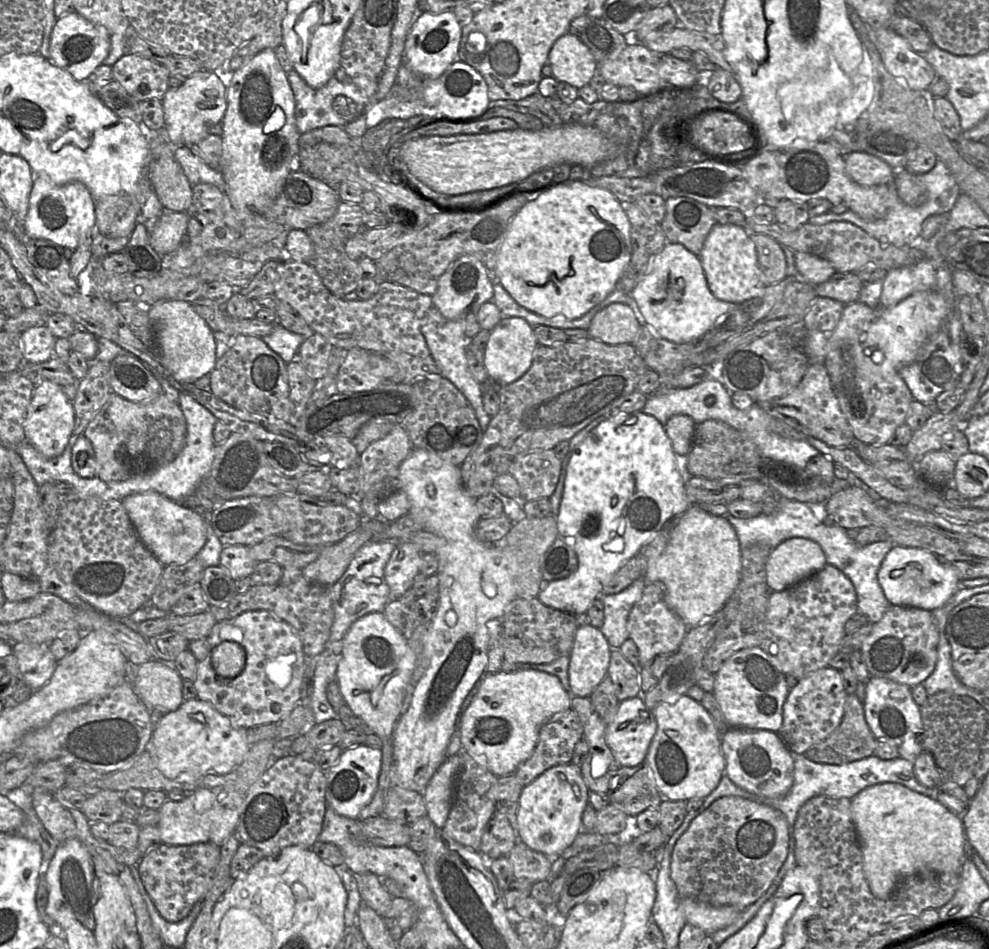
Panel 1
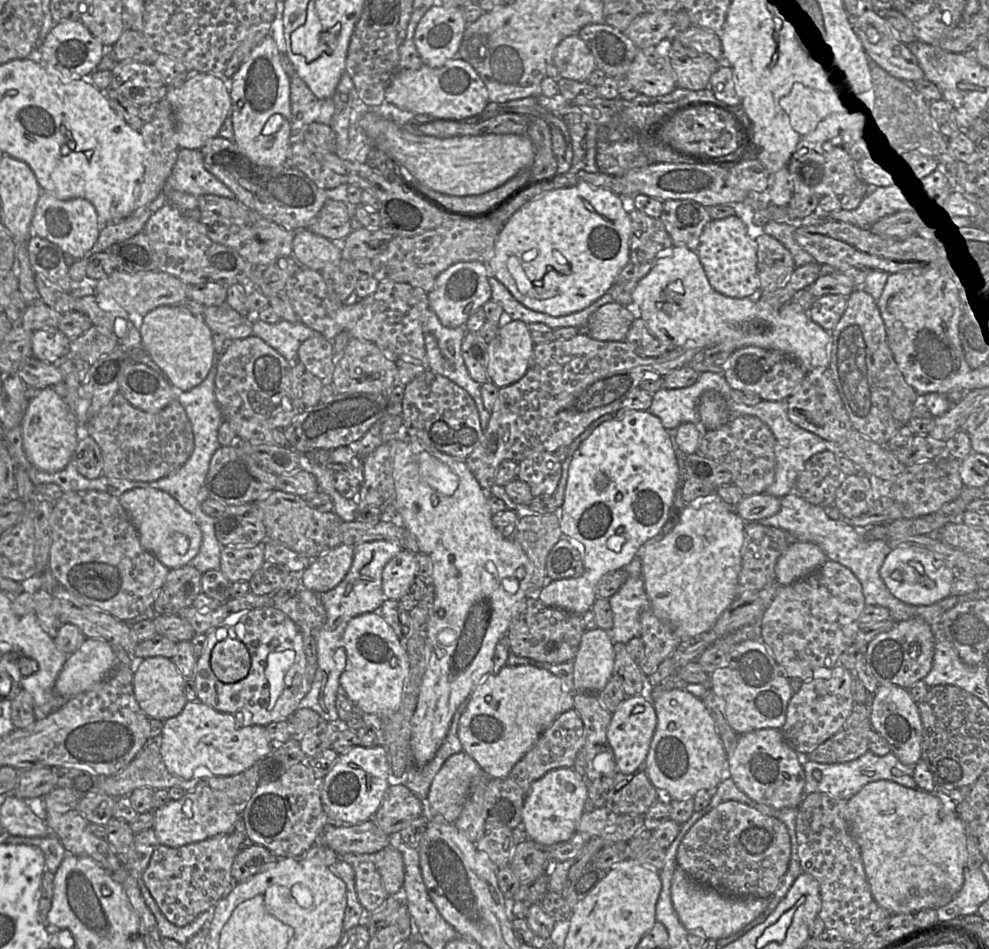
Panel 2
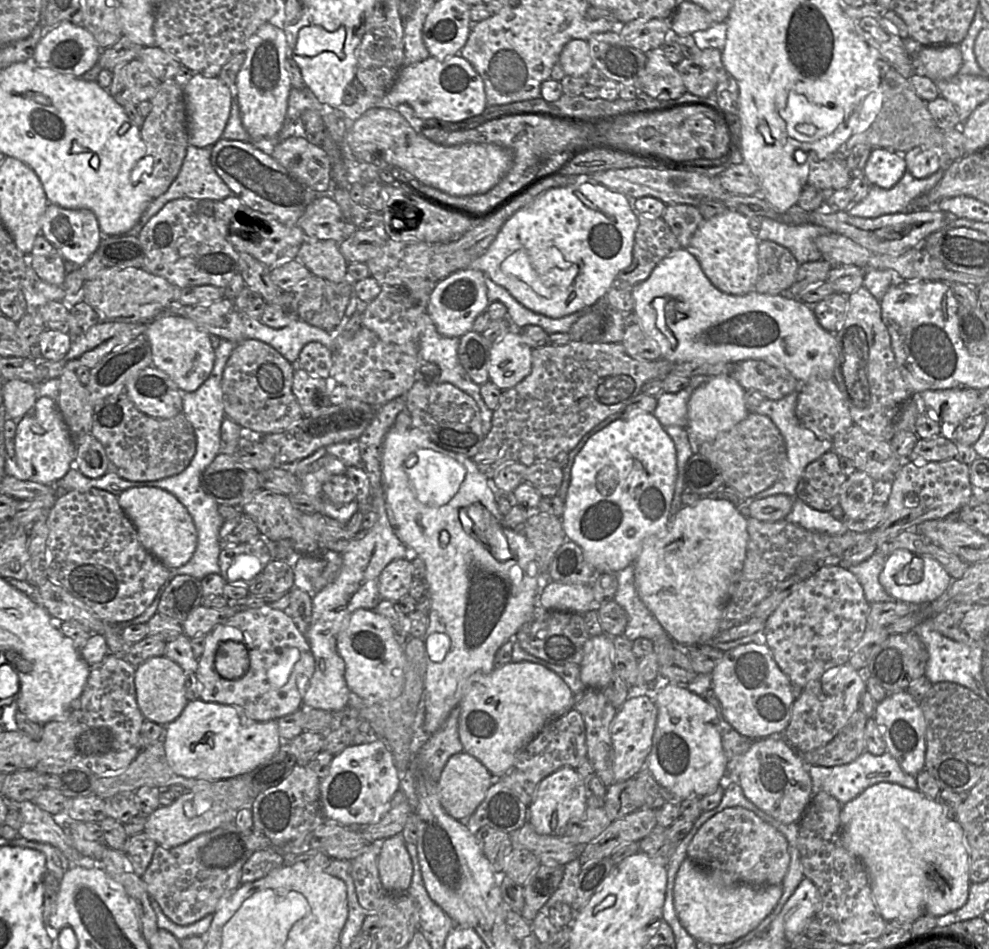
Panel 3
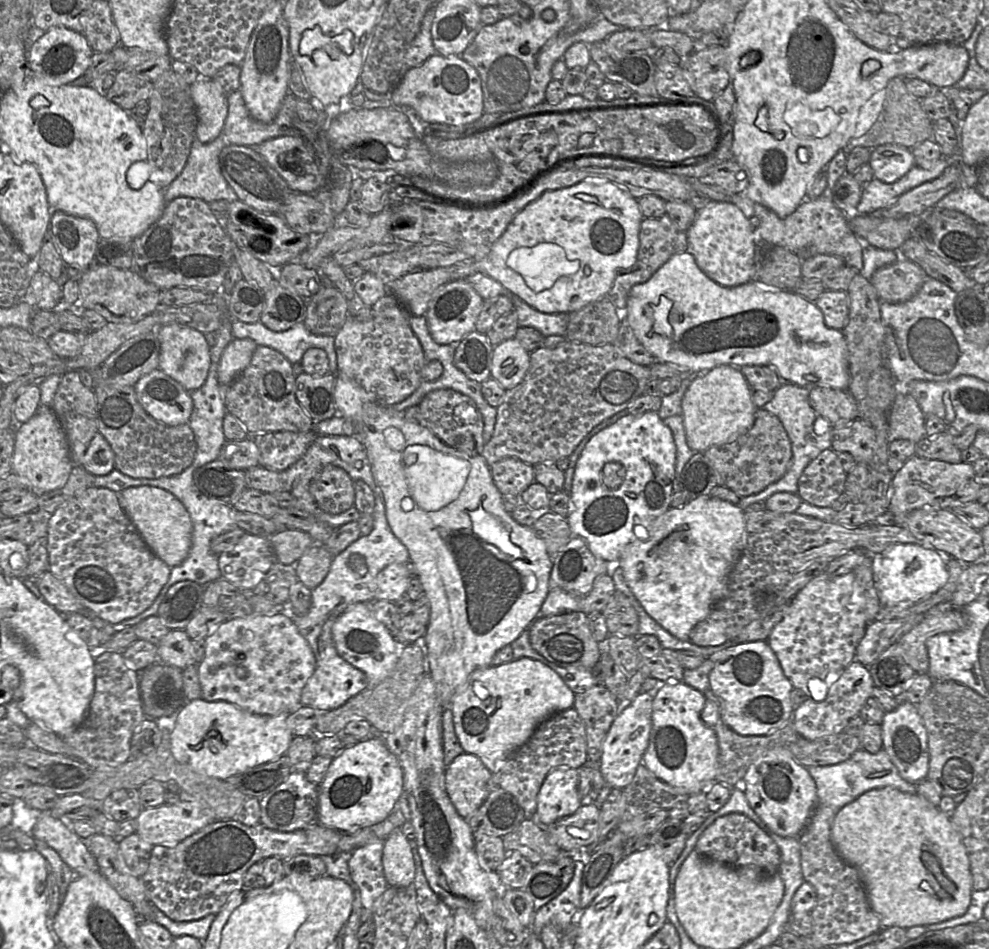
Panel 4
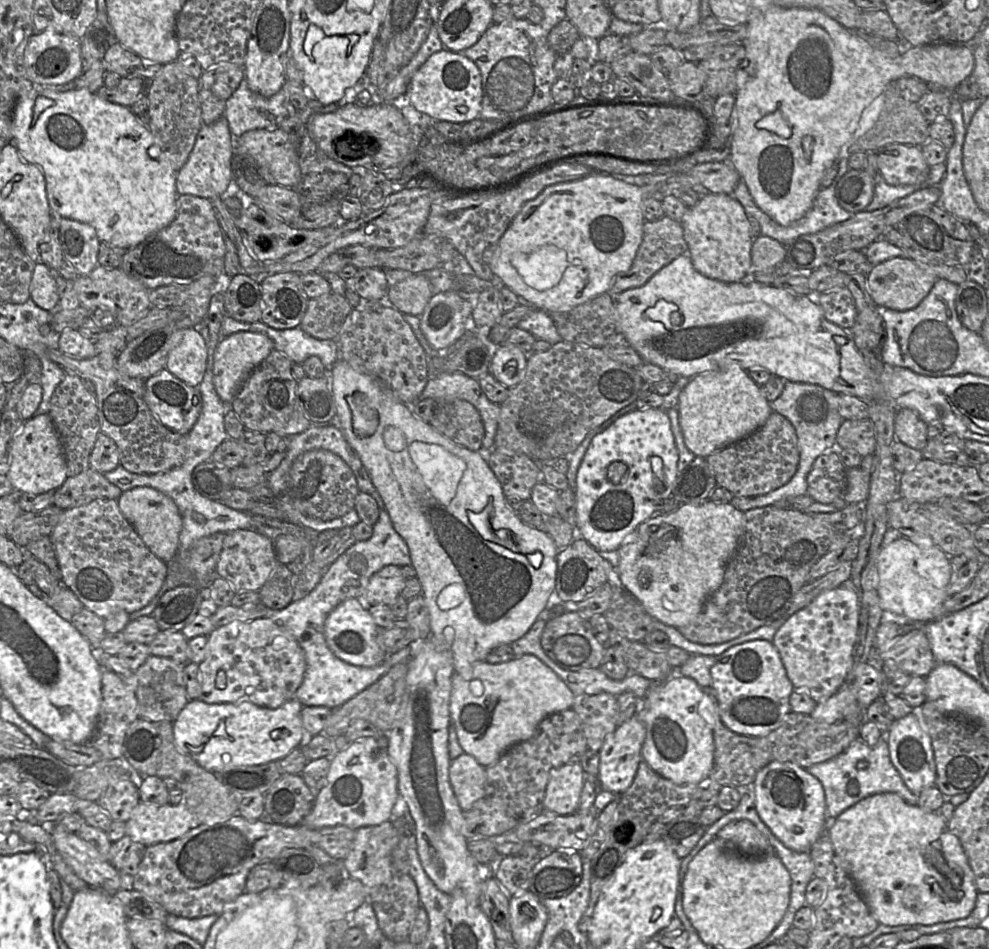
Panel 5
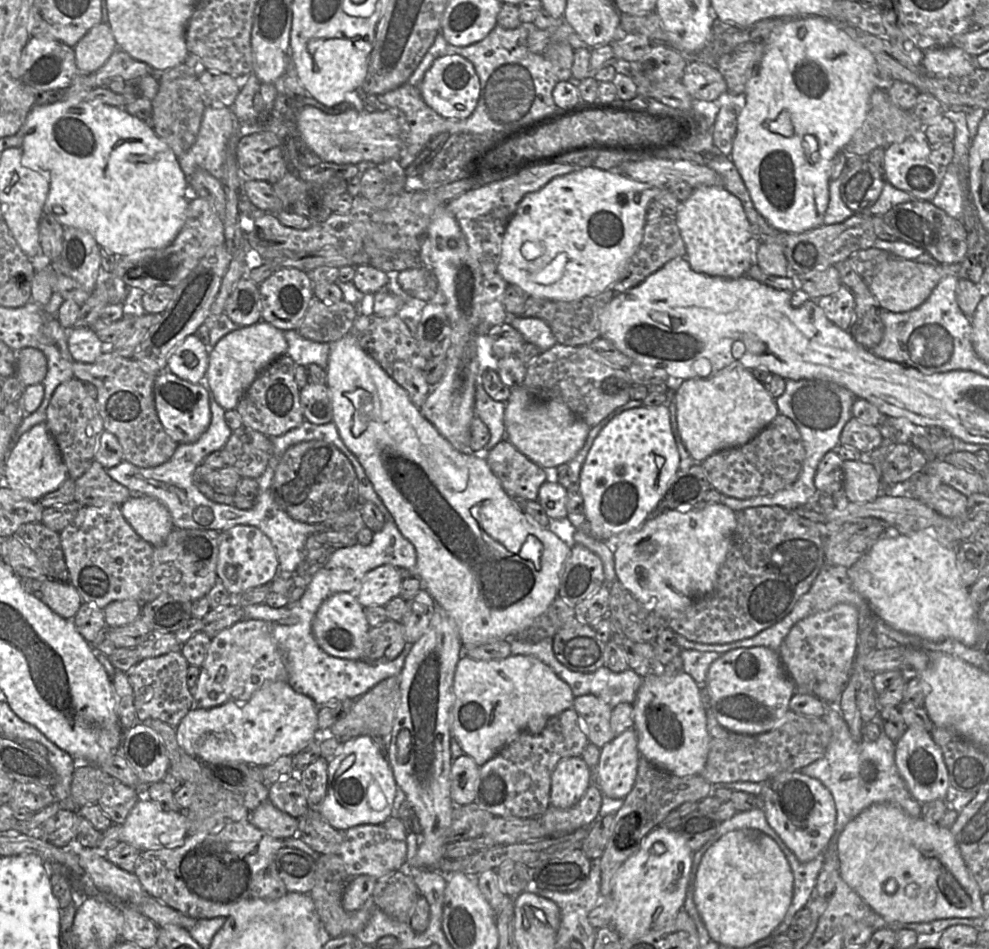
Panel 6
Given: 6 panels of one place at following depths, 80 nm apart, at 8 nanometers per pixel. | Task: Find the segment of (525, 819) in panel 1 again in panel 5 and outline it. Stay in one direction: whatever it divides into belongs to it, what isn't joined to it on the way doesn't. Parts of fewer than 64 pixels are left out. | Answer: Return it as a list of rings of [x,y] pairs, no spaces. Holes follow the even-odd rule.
[[[580,762],[552,768],[543,800],[544,809],[559,815],[575,813],[580,805],[585,777]]]

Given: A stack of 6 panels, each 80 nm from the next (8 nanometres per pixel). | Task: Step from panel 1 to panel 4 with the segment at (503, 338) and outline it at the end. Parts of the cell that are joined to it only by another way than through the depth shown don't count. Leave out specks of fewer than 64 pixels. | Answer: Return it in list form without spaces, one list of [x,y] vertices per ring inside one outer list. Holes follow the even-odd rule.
[[[514,337],[494,346],[491,377],[505,390],[517,386],[530,367],[528,352]]]

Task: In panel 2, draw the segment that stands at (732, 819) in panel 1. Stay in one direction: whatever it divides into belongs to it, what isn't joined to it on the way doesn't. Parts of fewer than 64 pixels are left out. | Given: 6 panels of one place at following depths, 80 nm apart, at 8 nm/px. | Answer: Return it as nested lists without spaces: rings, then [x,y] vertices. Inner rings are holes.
[[[725,801],[701,817],[682,839],[677,866],[696,883],[732,898],[768,898],[790,861],[790,836],[779,819],[739,801]]]

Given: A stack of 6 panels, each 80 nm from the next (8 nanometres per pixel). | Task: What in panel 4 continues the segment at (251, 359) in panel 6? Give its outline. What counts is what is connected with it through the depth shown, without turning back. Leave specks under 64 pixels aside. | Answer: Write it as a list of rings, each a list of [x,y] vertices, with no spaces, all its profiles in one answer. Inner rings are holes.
[[[233,339],[224,349],[217,369],[217,377],[222,387],[229,386],[249,365],[257,348],[250,339]]]

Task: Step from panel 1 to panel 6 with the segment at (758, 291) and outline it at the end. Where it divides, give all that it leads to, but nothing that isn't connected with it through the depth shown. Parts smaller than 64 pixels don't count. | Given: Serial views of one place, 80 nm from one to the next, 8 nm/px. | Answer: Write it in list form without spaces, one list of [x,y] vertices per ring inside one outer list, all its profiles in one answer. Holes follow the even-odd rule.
[[[723,186],[694,188],[691,196],[681,202],[674,219],[686,246],[686,259],[695,272],[734,279],[747,276],[750,267],[756,264],[756,249],[760,241],[751,233],[750,223],[741,201]]]

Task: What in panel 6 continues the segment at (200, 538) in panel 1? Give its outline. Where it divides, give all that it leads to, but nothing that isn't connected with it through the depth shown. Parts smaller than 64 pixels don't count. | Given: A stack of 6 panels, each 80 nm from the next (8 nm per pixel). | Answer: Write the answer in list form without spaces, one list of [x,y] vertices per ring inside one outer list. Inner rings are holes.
[[[133,495],[120,509],[135,532],[153,547],[163,544],[174,528],[167,508],[153,497]]]

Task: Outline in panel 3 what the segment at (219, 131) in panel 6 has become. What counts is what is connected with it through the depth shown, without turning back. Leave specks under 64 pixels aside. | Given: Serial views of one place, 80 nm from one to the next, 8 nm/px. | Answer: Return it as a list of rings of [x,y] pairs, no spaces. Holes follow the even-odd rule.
[[[192,145],[187,147],[187,152],[176,179],[172,182],[168,190],[159,196],[157,199],[153,200],[147,209],[142,214],[138,223],[125,235],[137,236],[140,234],[142,228],[145,224],[157,214],[165,204],[168,202],[180,199],[189,198],[196,200],[212,200],[220,201],[228,198],[233,194],[231,189],[227,184],[221,179],[221,177],[216,173],[215,169],[211,163],[211,152],[212,147],[208,146],[205,148],[198,148]]]

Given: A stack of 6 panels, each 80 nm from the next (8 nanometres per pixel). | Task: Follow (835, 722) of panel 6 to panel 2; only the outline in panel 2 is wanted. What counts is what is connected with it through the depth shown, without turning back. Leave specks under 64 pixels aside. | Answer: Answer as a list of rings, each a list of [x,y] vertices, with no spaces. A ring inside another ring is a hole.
[[[867,751],[857,759],[843,763],[824,764],[806,761],[803,768],[805,772],[803,798],[814,792],[822,792],[834,798],[848,801],[864,785],[878,780],[893,781],[912,789],[918,788],[913,777],[913,766],[904,765],[891,752],[884,756],[877,756]]]

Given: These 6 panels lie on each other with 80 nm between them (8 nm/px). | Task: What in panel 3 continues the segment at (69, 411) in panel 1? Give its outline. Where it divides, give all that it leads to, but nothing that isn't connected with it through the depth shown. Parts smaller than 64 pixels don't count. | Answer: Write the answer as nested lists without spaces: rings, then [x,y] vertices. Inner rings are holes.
[[[42,396],[24,416],[12,419],[17,424],[15,452],[18,472],[16,478],[45,485],[54,485],[73,467],[77,444],[52,398]]]

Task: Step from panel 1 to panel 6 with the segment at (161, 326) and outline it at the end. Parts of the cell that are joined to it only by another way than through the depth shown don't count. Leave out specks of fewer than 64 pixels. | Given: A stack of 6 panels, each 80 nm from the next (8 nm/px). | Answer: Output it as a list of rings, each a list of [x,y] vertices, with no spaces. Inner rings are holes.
[[[189,335],[176,347],[167,360],[165,369],[192,384],[199,384],[205,376],[209,363],[209,352],[196,335]]]

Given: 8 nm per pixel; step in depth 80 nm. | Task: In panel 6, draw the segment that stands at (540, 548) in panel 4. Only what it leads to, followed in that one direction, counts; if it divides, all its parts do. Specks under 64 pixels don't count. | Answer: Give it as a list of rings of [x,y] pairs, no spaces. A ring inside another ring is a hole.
[[[350,333],[331,344],[326,374],[326,386],[330,392],[333,409],[332,423],[335,424],[345,446],[355,455],[363,467],[401,534],[413,544],[417,556],[415,577],[421,580],[422,588],[431,595],[435,604],[455,622],[463,646],[463,655],[466,645],[517,638],[558,597],[561,571],[571,545],[575,543],[566,543],[549,528],[541,527],[532,522],[523,511],[515,507],[511,497],[504,491],[499,478],[491,470],[484,454],[462,453],[456,450],[420,413],[420,409],[414,406],[408,393],[360,347],[356,338]]]

